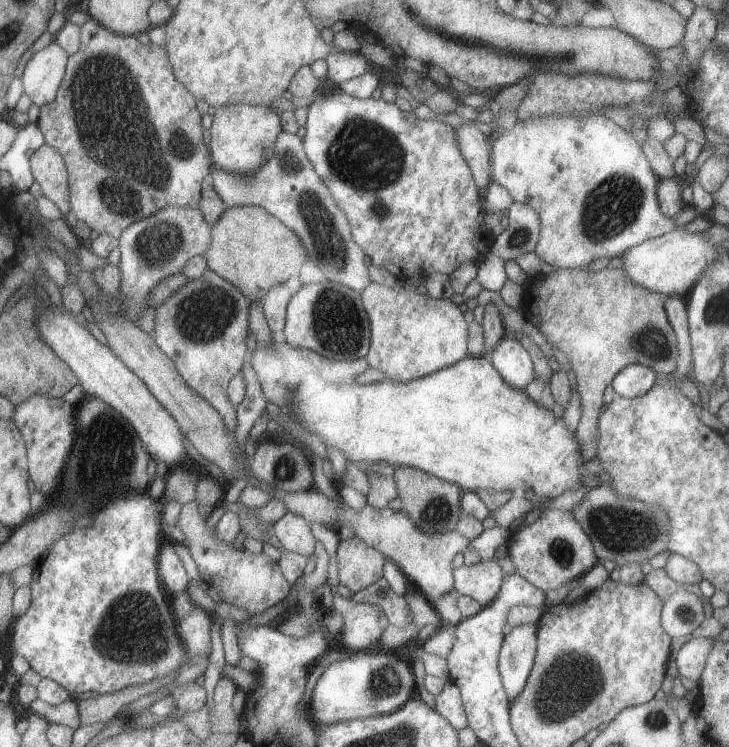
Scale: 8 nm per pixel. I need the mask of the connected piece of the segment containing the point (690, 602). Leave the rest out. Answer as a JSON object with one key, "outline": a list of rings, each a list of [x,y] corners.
{"outline":[[[674,592],[663,601],[662,628],[671,636],[682,638],[692,634],[694,628],[704,624],[703,602],[692,592]]]}

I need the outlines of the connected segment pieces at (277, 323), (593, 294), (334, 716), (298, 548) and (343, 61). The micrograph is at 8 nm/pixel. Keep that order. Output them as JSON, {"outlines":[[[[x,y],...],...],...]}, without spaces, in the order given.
{"outlines":[[[[281,283],[273,285],[263,299],[261,308],[267,319],[267,324],[269,325],[271,332],[276,337],[283,337],[287,307],[291,297],[292,294],[287,288],[287,284]]],[[[587,267],[558,269],[550,275],[536,275],[526,284],[523,310],[527,320],[546,336],[549,344],[564,353],[579,380],[578,391],[583,412],[575,438],[581,460],[587,463],[597,456],[597,421],[605,405],[605,389],[612,380],[629,365],[643,365],[664,376],[672,375],[677,370],[677,337],[664,307],[664,296],[635,284],[623,268],[606,267],[598,272],[589,272]]],[[[365,650],[353,653],[348,659],[332,662],[317,680],[309,706],[312,720],[319,728],[334,722],[390,714],[417,693],[412,662],[404,662],[386,652],[371,654]]],[[[288,512],[274,524],[274,534],[287,552],[308,557],[316,544],[309,524],[302,516]]],[[[332,48],[330,56],[324,59],[327,64],[327,78],[339,85],[370,70],[370,63],[362,55],[354,56],[351,52],[338,48]]]]}

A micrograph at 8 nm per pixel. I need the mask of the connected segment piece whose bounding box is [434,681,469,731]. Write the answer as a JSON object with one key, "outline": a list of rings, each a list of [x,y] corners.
{"outline":[[[451,681],[446,682],[442,692],[436,696],[434,710],[444,716],[457,731],[469,726],[460,689]]]}

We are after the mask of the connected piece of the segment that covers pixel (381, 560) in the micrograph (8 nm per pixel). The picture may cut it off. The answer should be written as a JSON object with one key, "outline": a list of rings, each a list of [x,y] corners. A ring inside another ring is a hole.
{"outline":[[[357,535],[341,540],[337,549],[340,583],[356,593],[383,577],[386,556]]]}

